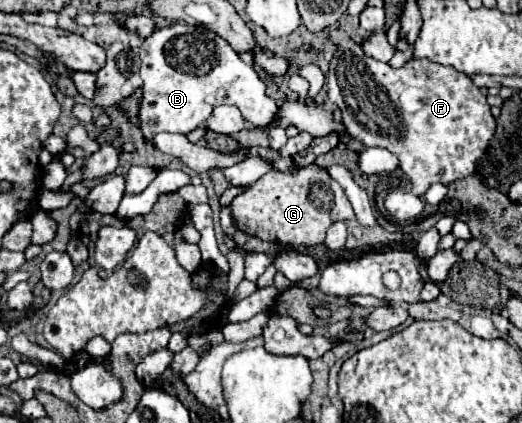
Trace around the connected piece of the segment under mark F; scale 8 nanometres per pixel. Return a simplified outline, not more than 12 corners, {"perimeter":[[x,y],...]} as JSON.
{"perimeter":[[340,29],[328,99],[420,197],[474,173],[496,119],[468,75]]}

